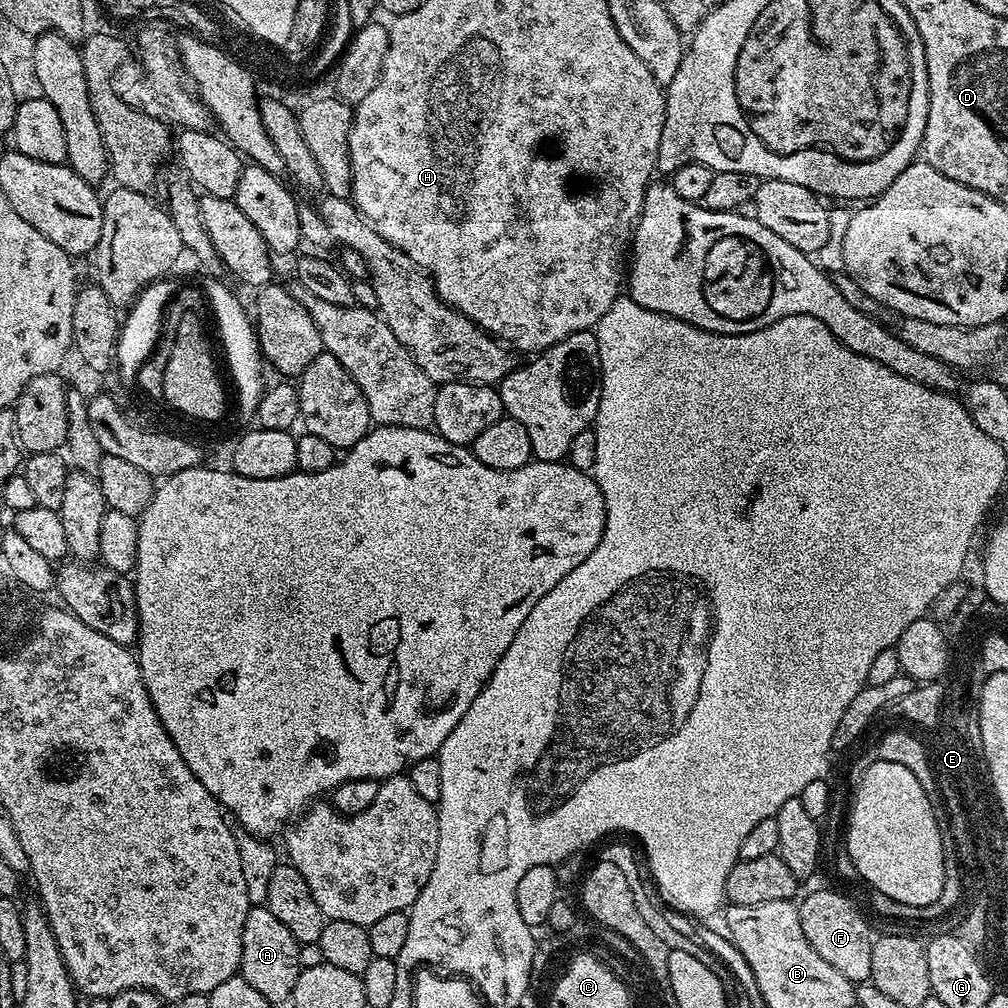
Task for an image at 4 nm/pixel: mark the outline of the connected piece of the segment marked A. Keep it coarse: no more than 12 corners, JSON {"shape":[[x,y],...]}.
{"shape":[[249,907],[239,975],[273,1006],[298,982],[300,945]]}

